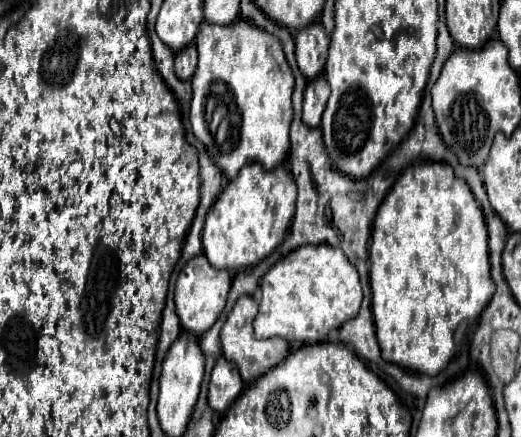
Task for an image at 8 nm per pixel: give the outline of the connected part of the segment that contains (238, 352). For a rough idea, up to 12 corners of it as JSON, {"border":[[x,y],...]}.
{"border":[[241,296],[221,328],[221,348],[245,384],[289,354],[285,338],[253,334],[257,300]]}

